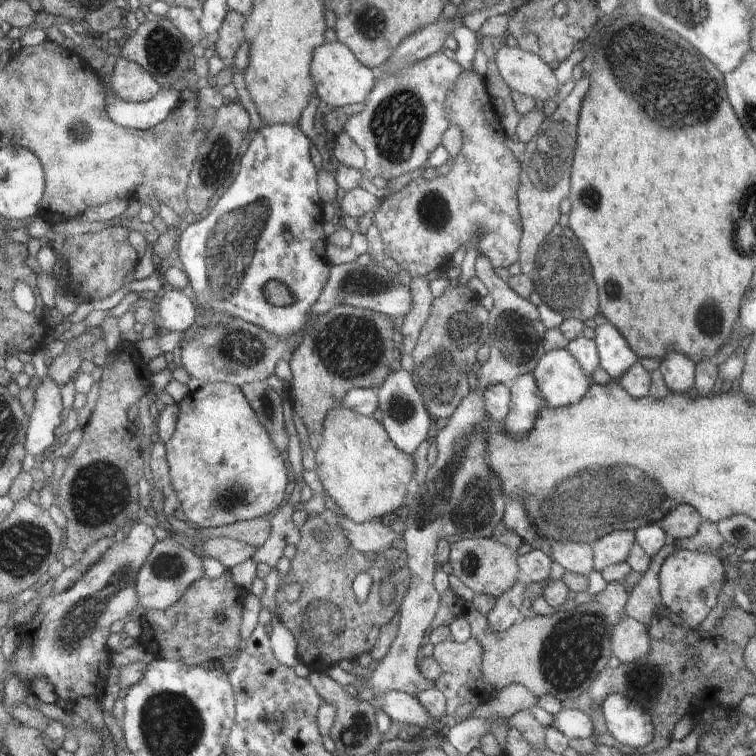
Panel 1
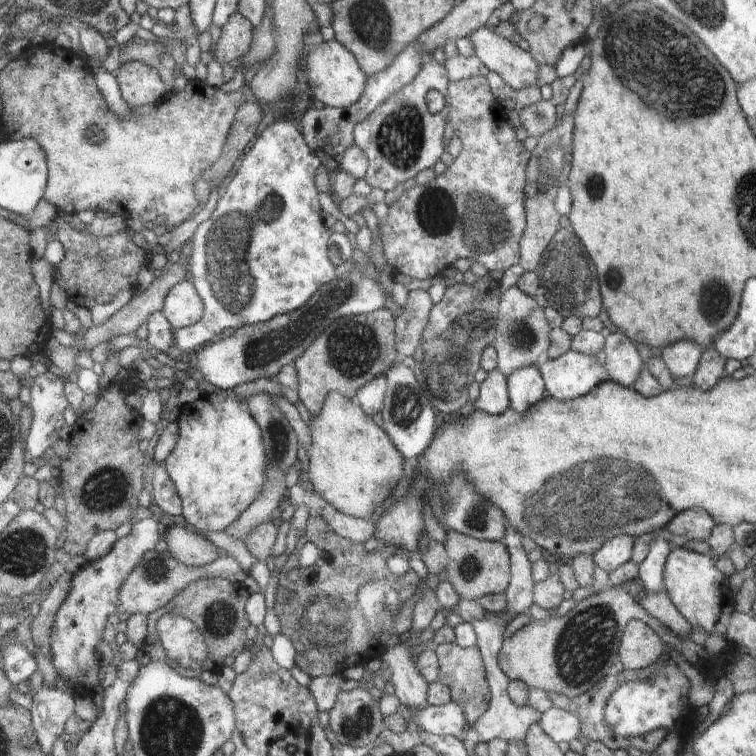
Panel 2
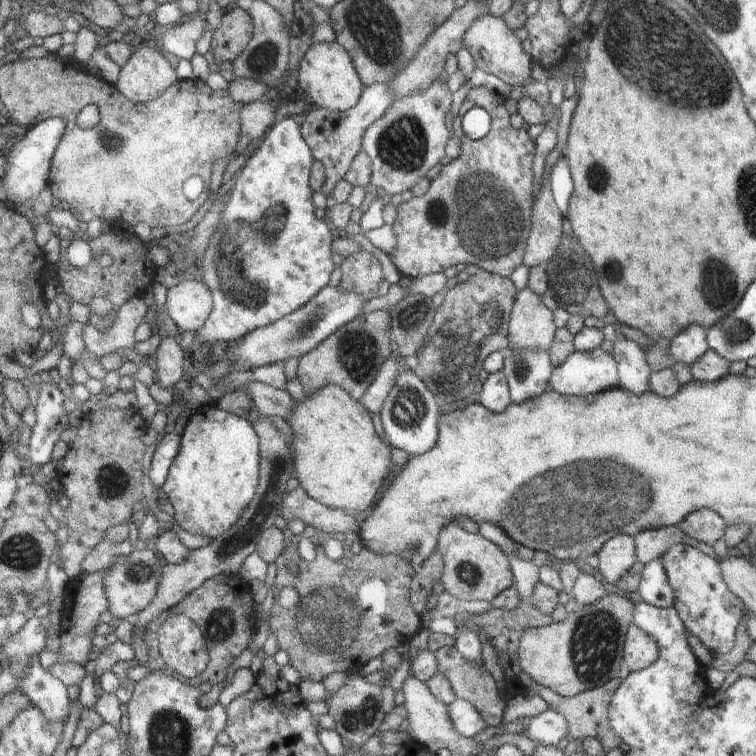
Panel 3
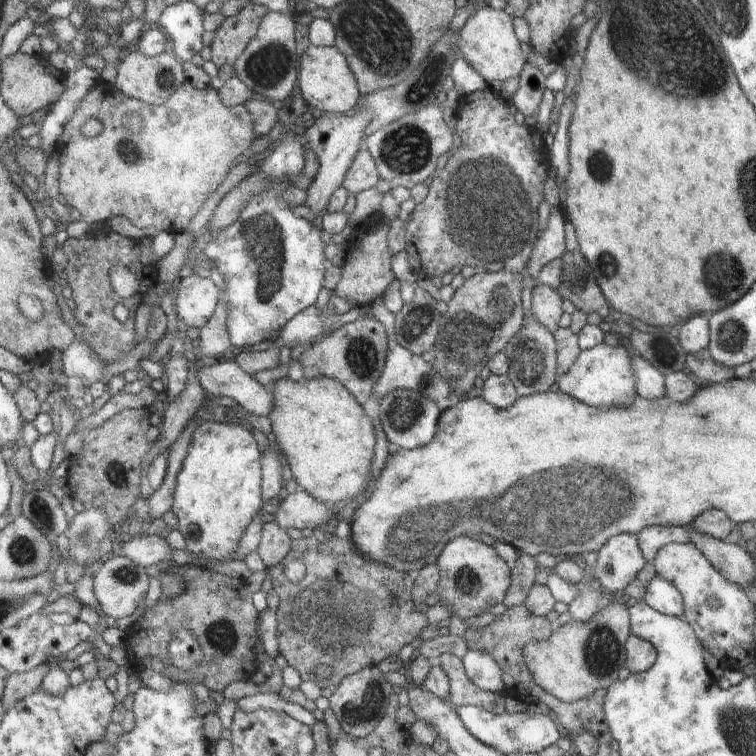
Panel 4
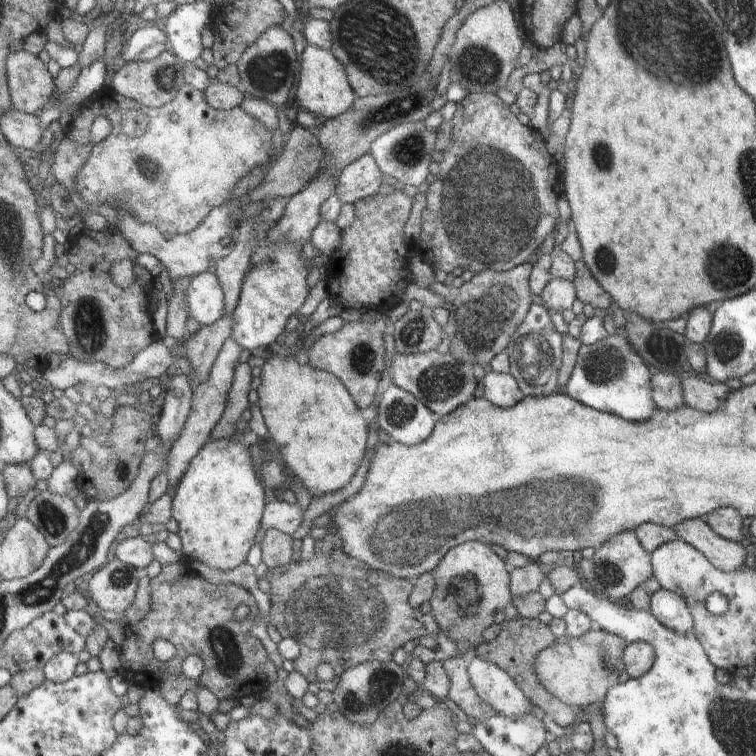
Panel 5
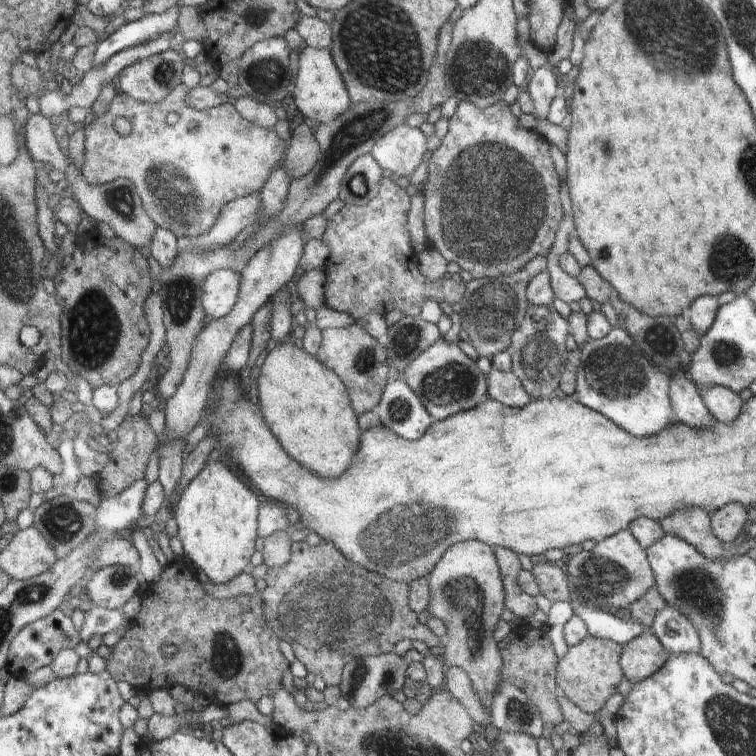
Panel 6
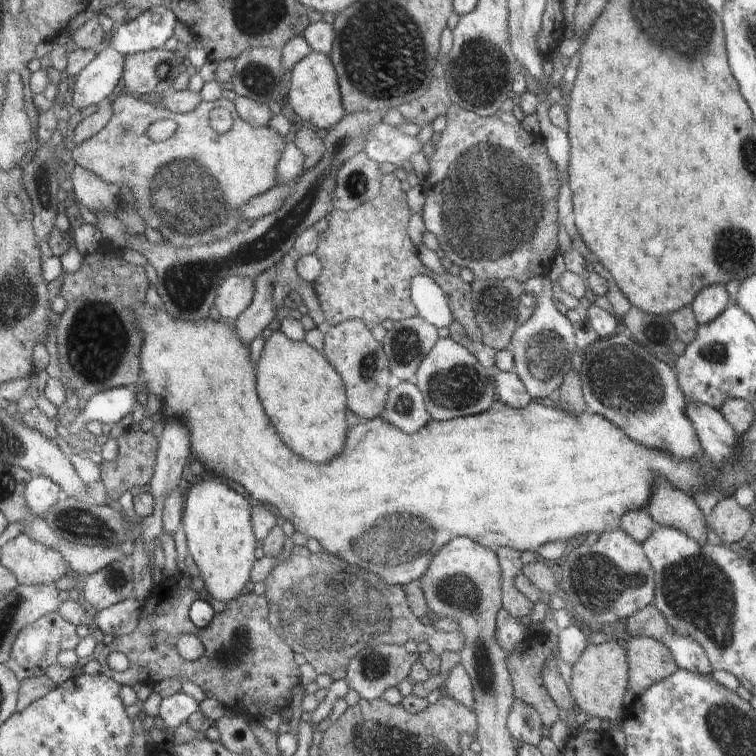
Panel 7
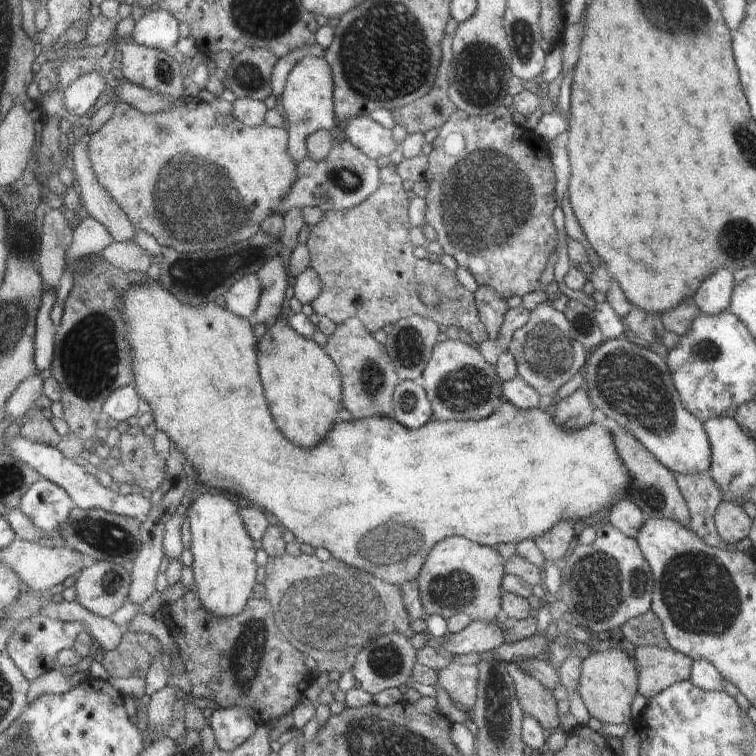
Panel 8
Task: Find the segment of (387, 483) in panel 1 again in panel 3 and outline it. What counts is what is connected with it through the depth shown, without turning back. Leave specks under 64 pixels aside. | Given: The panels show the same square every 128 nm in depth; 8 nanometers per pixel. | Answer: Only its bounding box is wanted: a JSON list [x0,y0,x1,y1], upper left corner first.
[287,384,390,512]

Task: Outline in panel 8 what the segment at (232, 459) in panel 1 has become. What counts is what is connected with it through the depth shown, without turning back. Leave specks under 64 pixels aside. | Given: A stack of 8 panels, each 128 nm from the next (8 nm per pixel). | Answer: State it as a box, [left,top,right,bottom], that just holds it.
[187,490,256,619]

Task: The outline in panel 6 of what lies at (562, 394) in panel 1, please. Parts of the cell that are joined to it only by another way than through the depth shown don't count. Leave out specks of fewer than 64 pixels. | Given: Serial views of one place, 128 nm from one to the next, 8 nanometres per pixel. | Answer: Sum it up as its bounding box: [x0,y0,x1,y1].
[573,325,680,437]

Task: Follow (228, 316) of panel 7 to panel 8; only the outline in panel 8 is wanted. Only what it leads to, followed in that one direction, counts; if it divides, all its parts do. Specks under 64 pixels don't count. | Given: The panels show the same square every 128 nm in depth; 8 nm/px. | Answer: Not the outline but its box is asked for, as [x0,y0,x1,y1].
[224,273,262,319]

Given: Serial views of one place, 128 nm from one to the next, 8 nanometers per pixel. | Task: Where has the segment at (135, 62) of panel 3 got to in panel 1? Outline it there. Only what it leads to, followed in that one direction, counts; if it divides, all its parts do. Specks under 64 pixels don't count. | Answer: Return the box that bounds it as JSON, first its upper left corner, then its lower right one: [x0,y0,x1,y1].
[110,56,161,103]

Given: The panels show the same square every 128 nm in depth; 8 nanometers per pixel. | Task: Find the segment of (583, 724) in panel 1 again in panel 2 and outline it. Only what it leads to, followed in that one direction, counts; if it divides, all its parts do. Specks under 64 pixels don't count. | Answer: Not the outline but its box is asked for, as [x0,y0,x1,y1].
[539,706,580,742]

